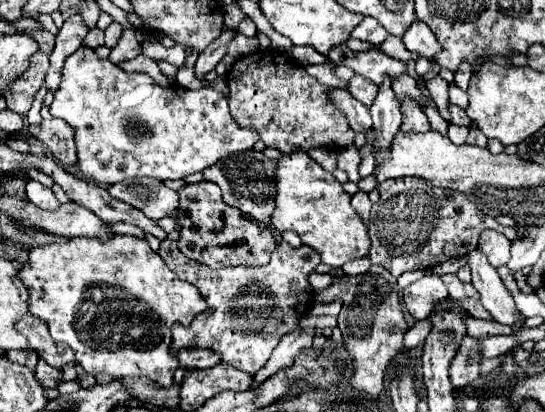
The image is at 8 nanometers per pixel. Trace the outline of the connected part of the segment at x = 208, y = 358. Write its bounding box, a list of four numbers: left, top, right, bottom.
[177,349,221,369]

